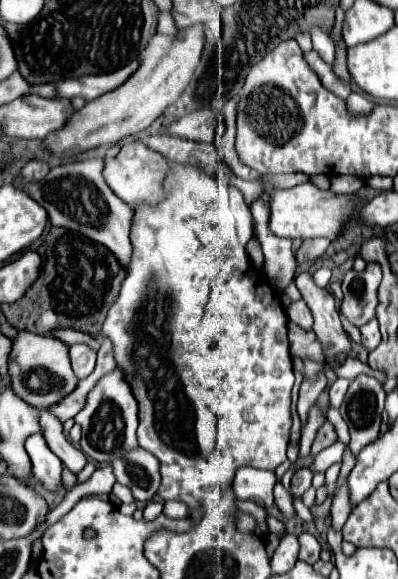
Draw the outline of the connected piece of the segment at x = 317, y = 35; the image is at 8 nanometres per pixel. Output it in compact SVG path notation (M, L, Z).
M313 26L311 29L311 39L313 49L328 64L332 64L335 59L335 45L328 34Z

